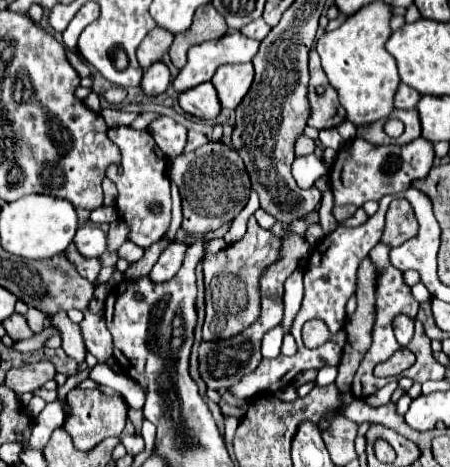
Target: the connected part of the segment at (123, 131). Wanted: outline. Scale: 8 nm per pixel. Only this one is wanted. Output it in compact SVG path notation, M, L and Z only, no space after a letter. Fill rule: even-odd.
M117 126L109 130L109 140L121 150L121 174L117 174L117 166L109 166L105 176L117 186L117 214L129 226L129 240L139 248L151 246L155 240L163 238L171 224L171 180L167 176L167 156L159 150L153 136L147 130L133 130L129 126ZM159 206L159 212L153 208Z

